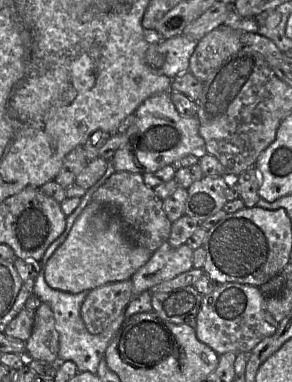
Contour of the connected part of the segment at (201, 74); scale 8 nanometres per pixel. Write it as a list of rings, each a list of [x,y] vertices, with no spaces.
[[[222,25],[205,35],[190,58],[189,72],[205,82],[224,61],[243,48],[241,32]]]

